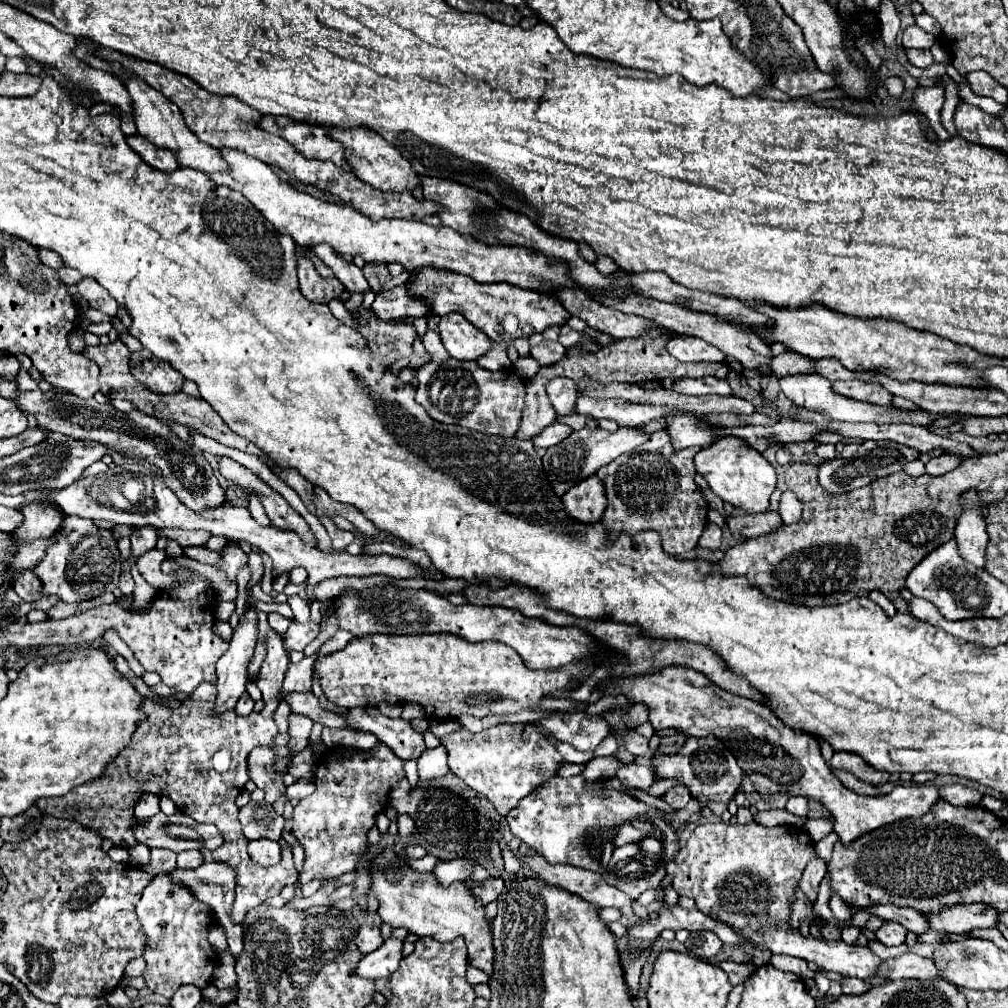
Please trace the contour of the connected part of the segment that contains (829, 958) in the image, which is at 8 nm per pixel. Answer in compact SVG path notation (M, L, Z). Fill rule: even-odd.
M755 821L747 825L705 823L695 827L687 845L667 863L665 871L673 877L677 895L691 897L701 913L735 929L751 947L799 957L815 963L823 971L865 979L871 985L887 983L879 981L877 965L881 961L867 947L803 935L791 927L789 915L795 903L795 887L813 857L813 841L801 827L763 827Z

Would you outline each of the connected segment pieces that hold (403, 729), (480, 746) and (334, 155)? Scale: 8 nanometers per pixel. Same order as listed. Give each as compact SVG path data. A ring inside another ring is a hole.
M375 707L349 709L347 727L377 735L377 739L403 761L417 760L424 749L422 734L416 732L409 721L385 717Z
M503 723L481 733L461 729L445 735L443 747L449 751L449 769L473 791L485 795L499 815L507 815L523 797L555 777L563 761L559 751L531 723Z
M263 116L257 124L260 128L271 134L280 135L288 141L303 157L307 159L319 159L319 161L333 161L339 169L353 173L351 165L343 157L343 145L339 141L333 141L327 135L325 127L319 125L305 125L297 123L289 117Z

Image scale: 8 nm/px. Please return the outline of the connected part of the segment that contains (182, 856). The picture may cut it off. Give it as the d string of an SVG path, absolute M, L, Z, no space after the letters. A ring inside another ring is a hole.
M183 851L183 853L177 853L177 867L179 869L195 869L199 865L203 865L205 859L199 851Z

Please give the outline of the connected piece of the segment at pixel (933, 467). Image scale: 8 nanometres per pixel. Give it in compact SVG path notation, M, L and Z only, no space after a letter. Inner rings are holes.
M943 453L939 457L933 457L929 463L925 463L925 473L931 475L931 477L939 477L951 469L955 469L959 465L961 457L957 455L949 455L949 453Z

